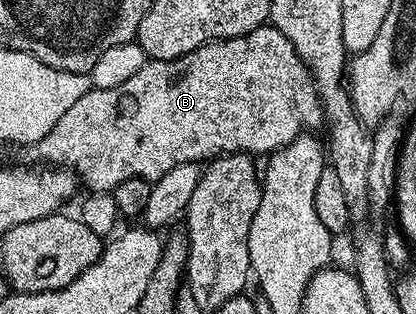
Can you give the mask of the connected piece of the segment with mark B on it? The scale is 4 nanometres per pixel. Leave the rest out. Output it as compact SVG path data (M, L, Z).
M269 23L261 25L256 31L243 37L233 37L227 41L212 41L209 45L202 45L196 51L171 61L147 60L145 64L140 66L135 73L128 74L119 85L106 85L103 89L91 87L87 93L80 95L80 99L76 99L76 103L72 103L72 107L68 107L68 111L64 111L64 115L60 115L60 119L56 119L56 127L52 127L52 131L48 131L48 135L44 135L44 139L34 142L32 152L34 152L35 159L38 160L35 162L45 163L50 167L65 166L73 172L89 192L108 193L124 180L133 177L142 177L153 183L180 163L189 161L202 163L207 159L228 153L269 155L275 153L277 149L284 148L288 143L292 143L307 131L314 131L314 128L320 123L322 125L324 121L321 99L318 97L314 77L310 74L309 67L300 59L300 55L296 55L292 43L288 43L284 34L275 25Z

